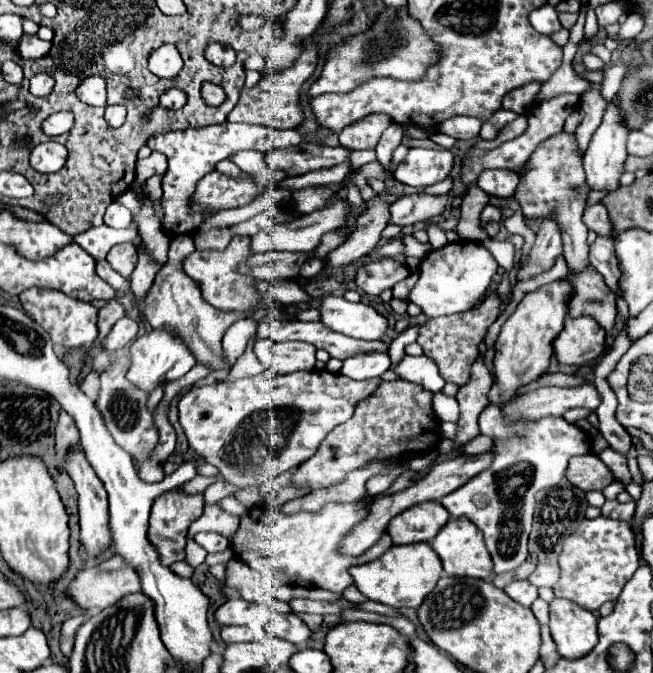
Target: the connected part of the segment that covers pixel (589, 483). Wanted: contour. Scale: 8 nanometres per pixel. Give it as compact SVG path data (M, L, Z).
M586 453L582 457L570 459L566 477L574 487L582 491L592 491L592 489L602 491L606 485L614 481L612 471L594 453Z

